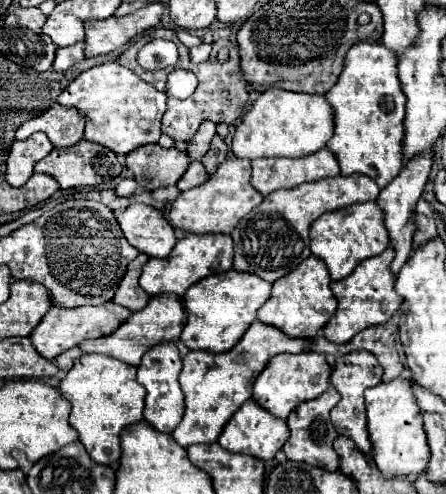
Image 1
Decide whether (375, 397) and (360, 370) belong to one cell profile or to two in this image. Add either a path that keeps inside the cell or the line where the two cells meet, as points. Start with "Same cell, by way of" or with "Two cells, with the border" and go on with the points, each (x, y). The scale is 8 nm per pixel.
Two cells, with the border (371, 454), (373, 446), (367, 427), (365, 391), (378, 386), (383, 381)

